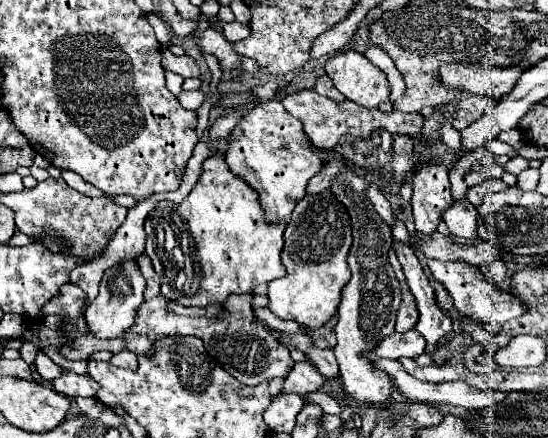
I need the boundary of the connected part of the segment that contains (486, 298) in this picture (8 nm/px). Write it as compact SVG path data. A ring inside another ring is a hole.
M428 258L426 264L428 264L432 276L450 292L456 310L460 314L464 314L464 316L470 316L472 320L504 324L504 322L516 318L516 316L520 316L524 312L522 302L518 298L514 298L510 292L502 292L496 284L488 282L484 278L484 274L480 274L480 268L476 268L476 266L468 264L468 262L462 262L462 260L440 262L440 260Z

